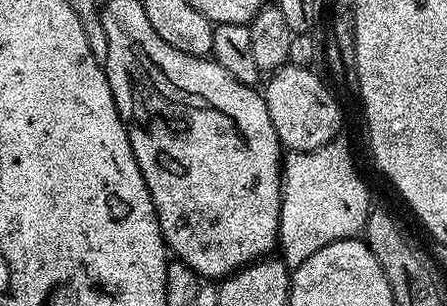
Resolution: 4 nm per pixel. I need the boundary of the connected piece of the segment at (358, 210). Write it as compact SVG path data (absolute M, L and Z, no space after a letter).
M336 138L317 150L308 152L288 151L283 161L283 197L281 198L281 214L279 215L278 251L288 269L294 270L309 258L309 254L317 254L321 246L329 246L329 242L349 240L358 237L367 224L367 216L373 210L371 196L367 193L367 184L359 177L359 168L351 157L351 148Z

